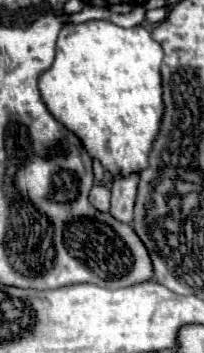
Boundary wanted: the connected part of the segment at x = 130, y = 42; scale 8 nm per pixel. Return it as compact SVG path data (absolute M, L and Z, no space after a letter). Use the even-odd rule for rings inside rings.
M91 20L83 24L65 24L57 38L57 54L53 66L41 74L39 90L47 110L67 130L81 138L87 154L103 164L113 176L139 174L149 166L149 150L157 138L163 118L161 66L163 48L151 38L143 26L119 28L113 22Z

